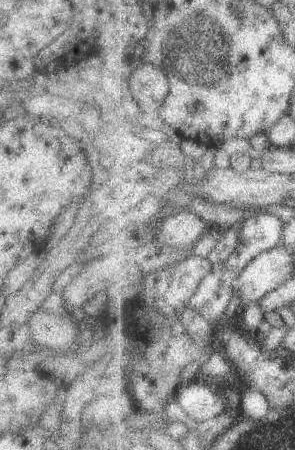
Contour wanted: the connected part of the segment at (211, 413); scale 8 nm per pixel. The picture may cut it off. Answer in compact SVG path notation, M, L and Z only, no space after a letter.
M196 381L181 385L178 390L178 399L184 411L196 421L208 421L230 409L222 389L214 386L212 381L205 385Z

